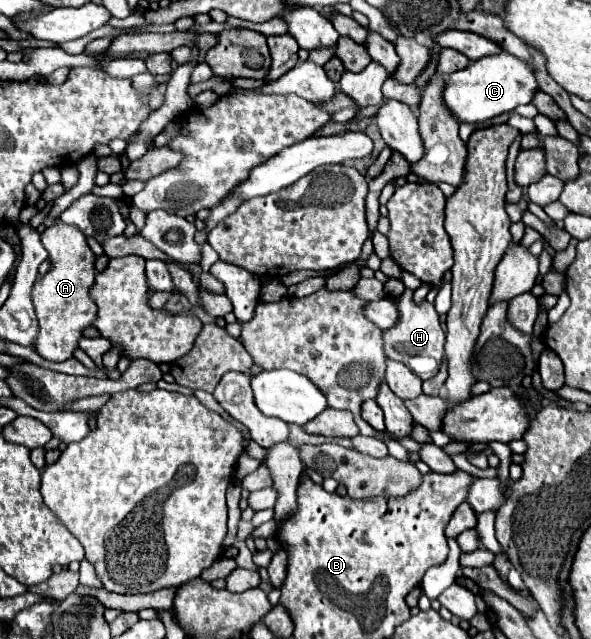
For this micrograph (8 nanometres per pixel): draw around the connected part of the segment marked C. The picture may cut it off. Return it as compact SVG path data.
M502 51L470 61L466 69L452 73L444 87L444 101L460 121L478 123L514 111L518 105L530 103L536 91L538 91L538 81L532 73L532 67L526 61L520 61L518 57Z

